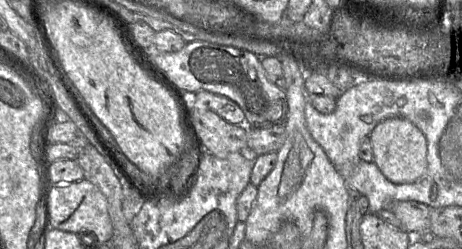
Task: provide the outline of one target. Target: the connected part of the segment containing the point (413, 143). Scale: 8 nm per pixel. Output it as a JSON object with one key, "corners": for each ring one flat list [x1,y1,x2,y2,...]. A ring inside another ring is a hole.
{"corners":[[389,118,380,122,370,134,374,164,392,183,414,183,427,172,427,141,421,130,404,118]]}

